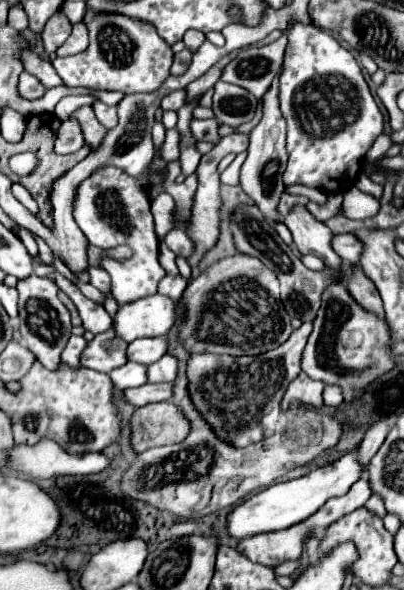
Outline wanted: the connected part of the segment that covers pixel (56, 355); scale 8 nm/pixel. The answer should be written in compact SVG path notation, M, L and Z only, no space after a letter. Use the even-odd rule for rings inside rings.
M25 277L17 283L19 291L19 317L21 317L21 337L25 345L35 353L37 361L47 369L59 369L61 351L65 349L71 337L71 319L69 309L57 297L57 283L49 277Z

